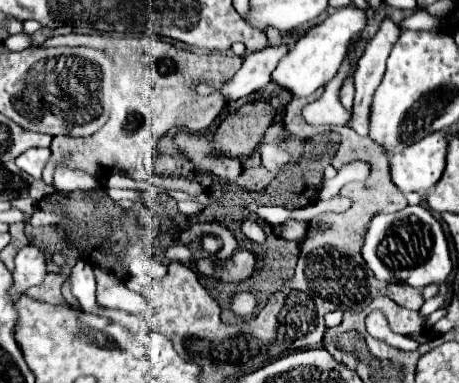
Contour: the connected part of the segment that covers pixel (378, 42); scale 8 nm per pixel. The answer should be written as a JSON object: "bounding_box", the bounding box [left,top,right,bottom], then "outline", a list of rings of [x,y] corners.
{"bounding_box":[349,19,399,137],"outline":[[[385,19],[381,23],[381,29],[377,31],[377,35],[369,41],[365,55],[359,59],[357,69],[353,73],[355,105],[353,105],[353,119],[349,121],[349,127],[355,129],[363,137],[369,137],[371,97],[383,79],[385,61],[397,41],[397,37],[399,37],[399,27],[393,21]]]}

